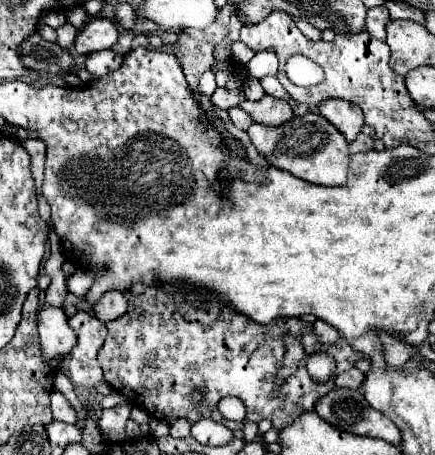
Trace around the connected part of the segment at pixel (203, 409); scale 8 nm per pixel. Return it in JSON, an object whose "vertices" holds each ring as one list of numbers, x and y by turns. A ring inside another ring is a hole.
{"vertices":[[135,283,127,295,127,313,107,323,109,335,99,349,97,359,105,381,117,393,131,405,143,407,151,417,165,423,187,419,193,425,199,419,213,419,235,431,243,429,245,423,269,419,273,429,281,431,299,415,313,411,315,403,335,387,331,381,319,385,309,377,305,361,311,353,325,351,335,357,337,373,351,369,357,359,365,357,343,337,337,339,335,345,319,343,313,325,303,319,275,319,269,325,259,325,203,287,195,289,195,285,186,284,147,287],[283,335,303,341,305,359,299,361,293,375,283,383,277,383,277,369,283,365,285,355],[195,391,203,393,201,401,193,401],[229,395,235,395,245,403,245,421,235,423,219,413,217,403]]}

